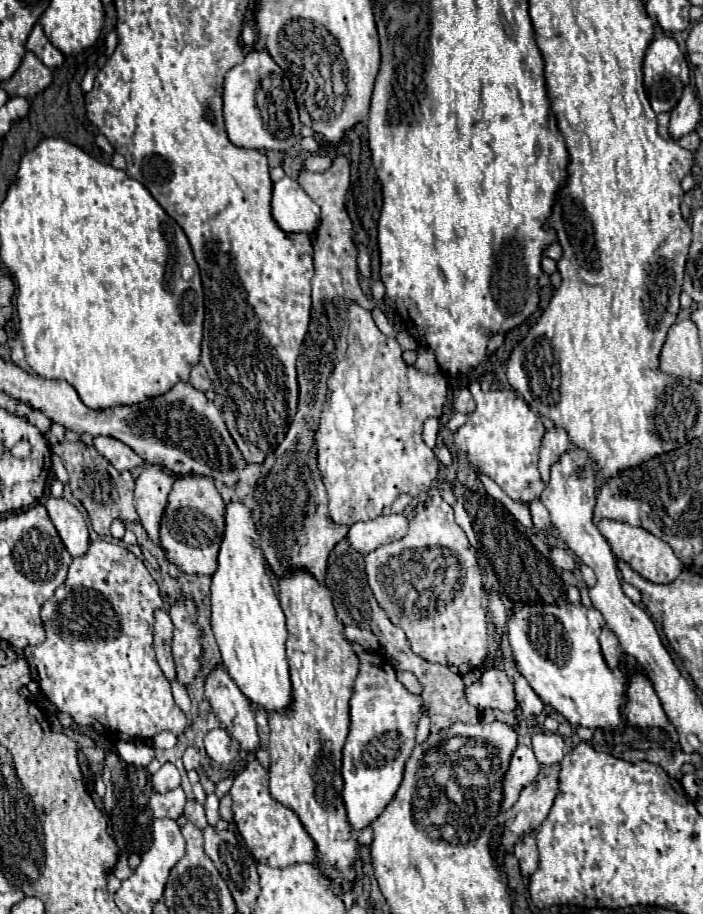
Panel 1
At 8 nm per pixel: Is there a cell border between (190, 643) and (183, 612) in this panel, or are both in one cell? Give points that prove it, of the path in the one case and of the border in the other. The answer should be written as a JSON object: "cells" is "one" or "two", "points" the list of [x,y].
{"cells":"one","points":[[186,635],[177,622]]}

